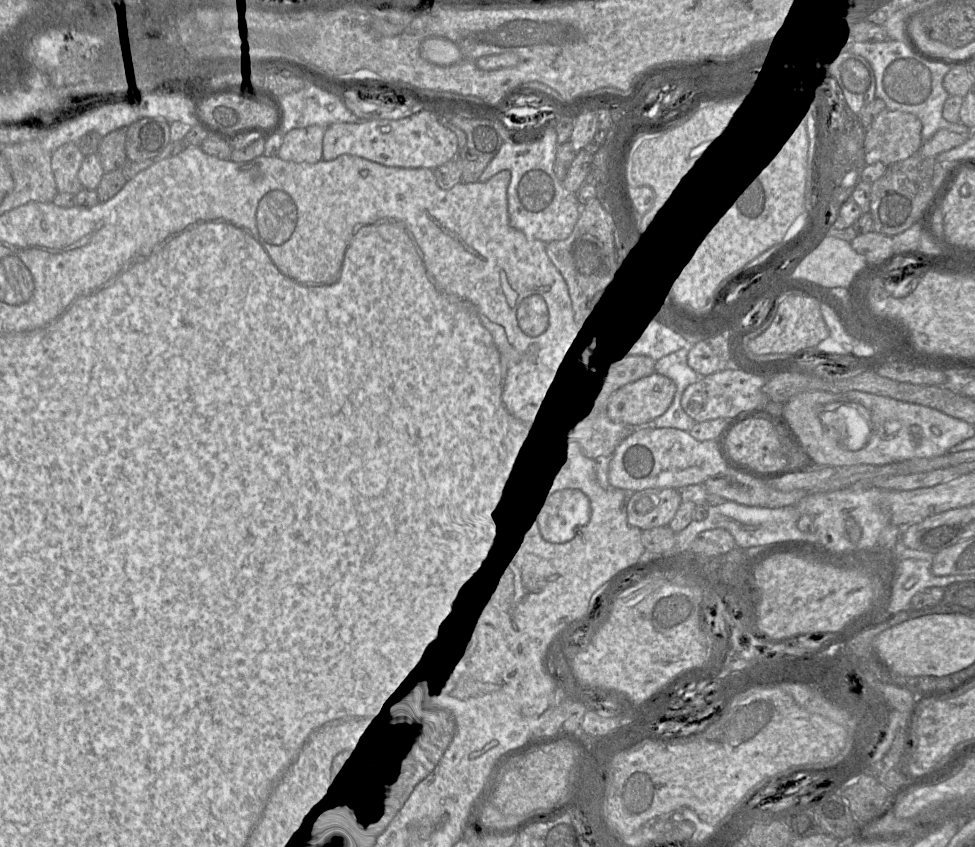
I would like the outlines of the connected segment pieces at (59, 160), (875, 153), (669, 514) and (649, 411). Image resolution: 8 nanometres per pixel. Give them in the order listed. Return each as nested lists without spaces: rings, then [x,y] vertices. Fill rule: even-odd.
[[[67,143],[57,148],[51,157],[51,168],[60,193],[77,194],[83,188],[78,172],[84,160],[84,153],[77,143]]]
[[[885,109],[865,131],[865,163],[892,165],[909,158],[922,145],[921,133],[922,123],[917,116]]]
[[[675,489],[635,492],[626,504],[627,522],[641,531],[668,526],[681,503],[679,491]]]
[[[653,372],[613,393],[605,412],[606,421],[646,426],[666,412],[675,392],[671,379]]]

